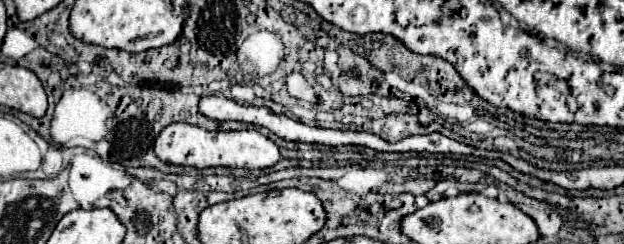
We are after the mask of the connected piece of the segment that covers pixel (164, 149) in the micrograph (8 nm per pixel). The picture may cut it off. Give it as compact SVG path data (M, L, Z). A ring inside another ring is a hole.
M170 123L164 127L154 143L158 159L174 165L190 167L242 167L242 169L266 169L280 161L280 151L274 141L264 137L256 129L244 131L206 131L190 123Z

